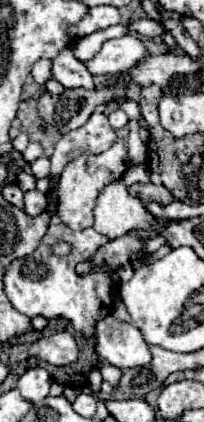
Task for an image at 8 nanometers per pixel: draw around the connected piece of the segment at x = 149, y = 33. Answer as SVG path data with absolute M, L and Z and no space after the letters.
M143 18L143 20L135 20L131 24L131 30L137 30L141 36L147 36L147 38L157 38L157 36L165 36L167 30L161 22L155 22L151 18Z

